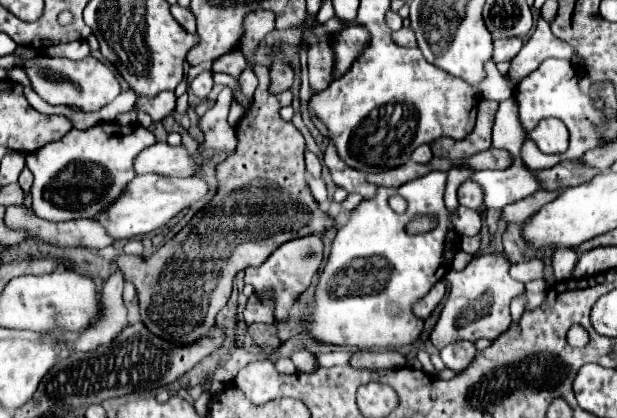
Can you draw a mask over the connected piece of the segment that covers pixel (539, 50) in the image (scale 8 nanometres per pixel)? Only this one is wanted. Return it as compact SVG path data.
M540 16L530 42L526 42L524 48L516 54L508 74L512 74L516 78L516 82L520 82L524 76L534 72L546 58L566 58L572 62L574 48L570 44L564 44L562 40L558 40L552 34L550 24Z

